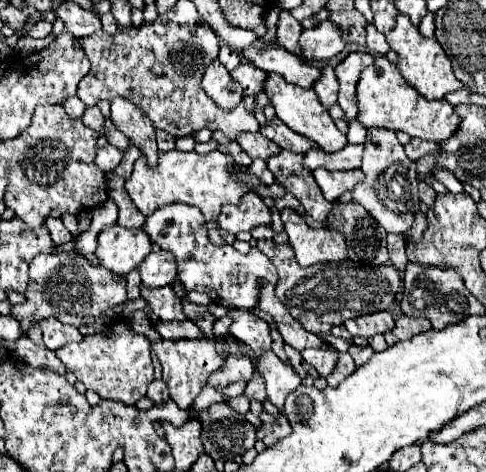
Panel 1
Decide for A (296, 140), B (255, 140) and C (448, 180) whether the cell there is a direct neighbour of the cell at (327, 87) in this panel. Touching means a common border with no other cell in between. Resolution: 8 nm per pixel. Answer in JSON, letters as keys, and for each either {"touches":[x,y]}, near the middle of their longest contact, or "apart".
{"A":"apart","B":"apart","C":"apart"}

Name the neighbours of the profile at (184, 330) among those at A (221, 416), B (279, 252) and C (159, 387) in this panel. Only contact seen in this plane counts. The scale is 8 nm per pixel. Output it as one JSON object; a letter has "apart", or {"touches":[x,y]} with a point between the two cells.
{"A":"apart","B":"apart","C":"apart"}

